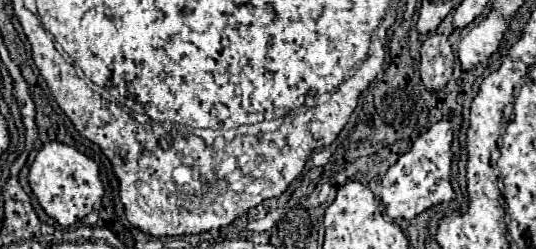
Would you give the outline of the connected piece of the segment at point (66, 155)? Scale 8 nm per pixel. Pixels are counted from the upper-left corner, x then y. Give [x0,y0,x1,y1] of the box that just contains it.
[29,142,105,226]

